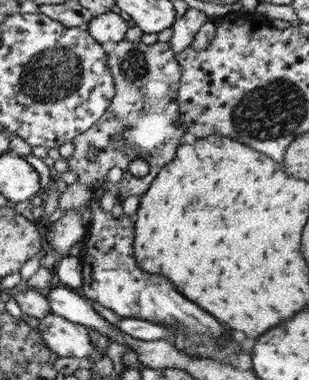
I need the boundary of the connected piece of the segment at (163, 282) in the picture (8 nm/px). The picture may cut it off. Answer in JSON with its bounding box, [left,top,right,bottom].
[79,201,230,364]

